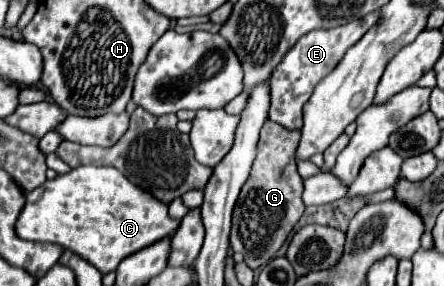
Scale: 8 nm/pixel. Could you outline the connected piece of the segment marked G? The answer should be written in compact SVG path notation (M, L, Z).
M263 124L259 138L259 152L251 168L251 176L239 194L239 200L233 210L233 228L231 228L231 250L243 256L243 262L257 270L269 260L275 258L277 250L287 240L293 226L299 222L305 206L301 202L303 180L295 166L295 152L299 146L299 132L287 132L279 124Z

